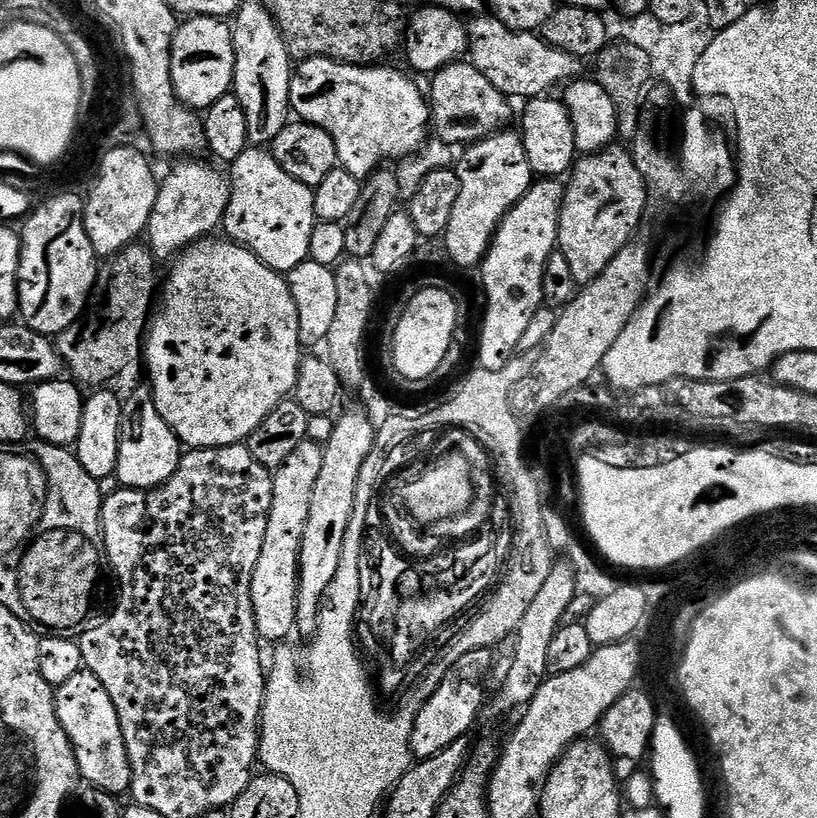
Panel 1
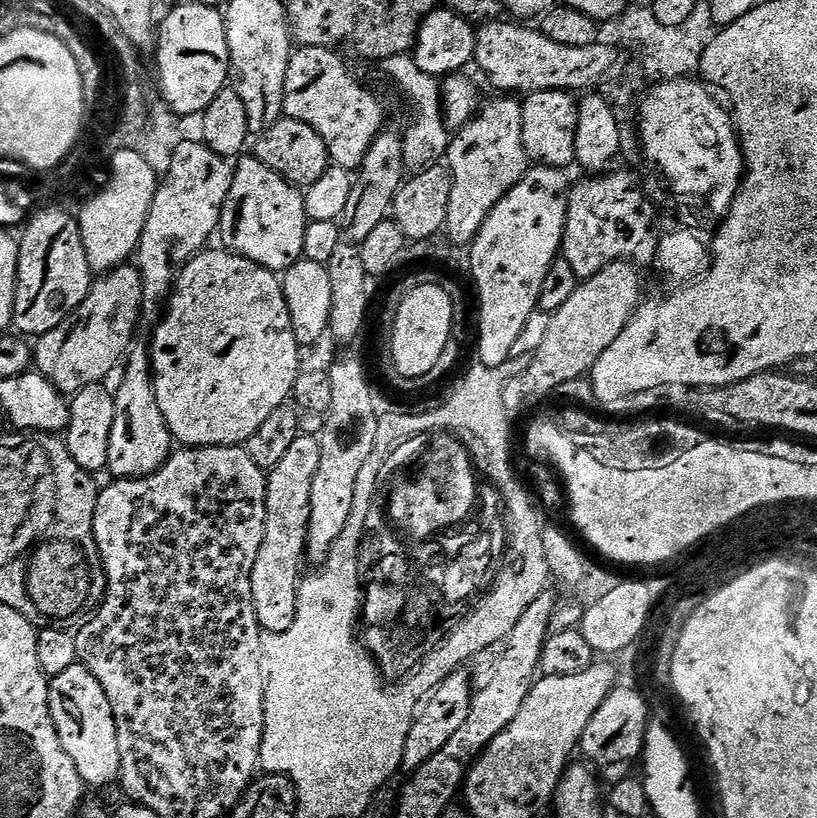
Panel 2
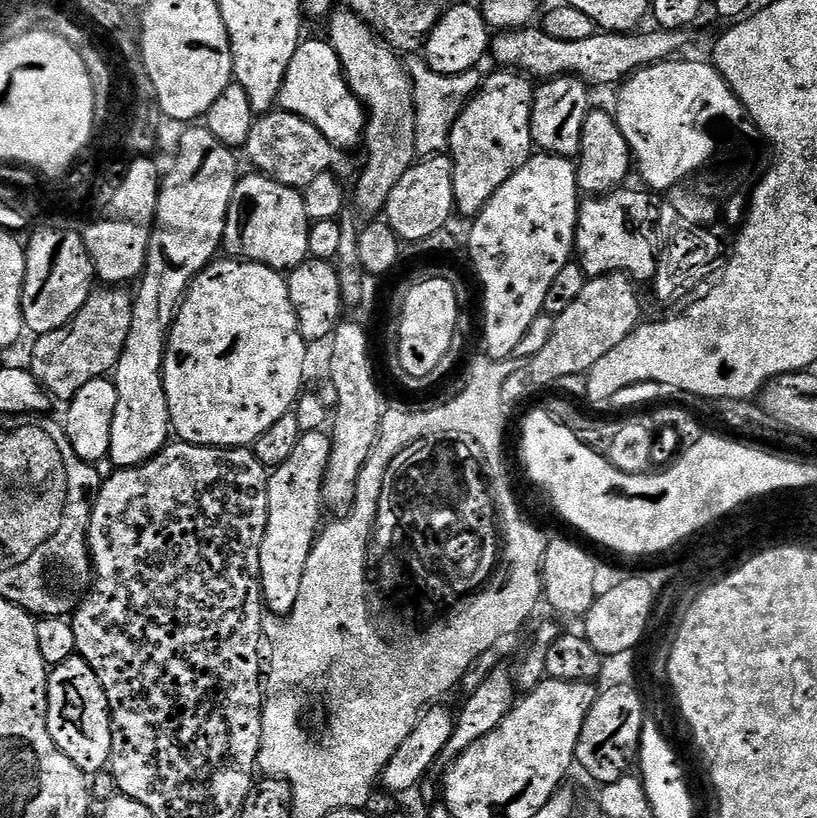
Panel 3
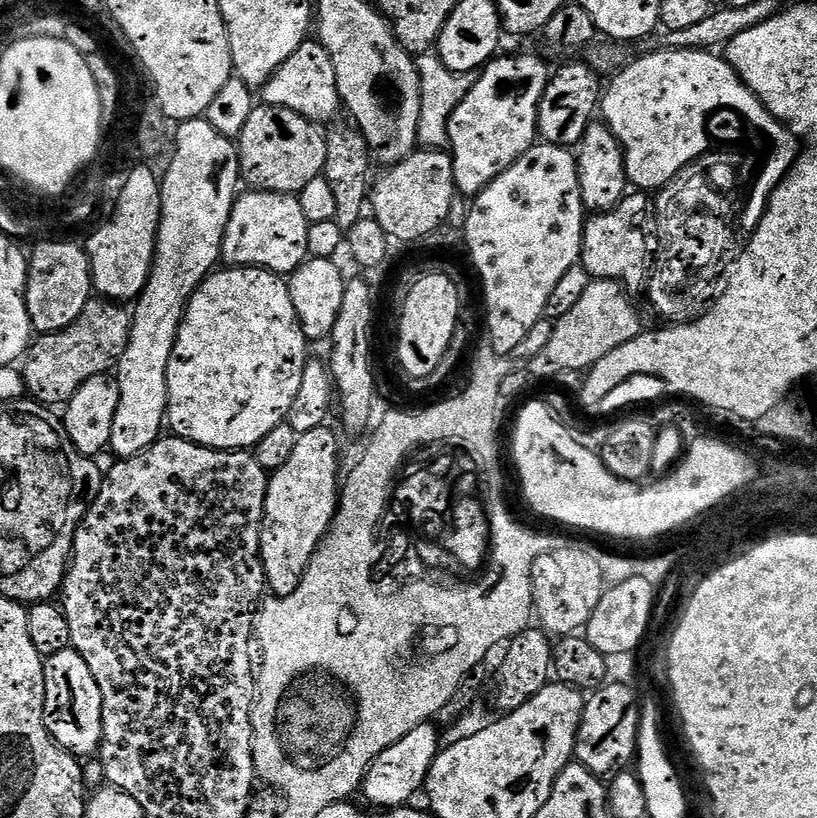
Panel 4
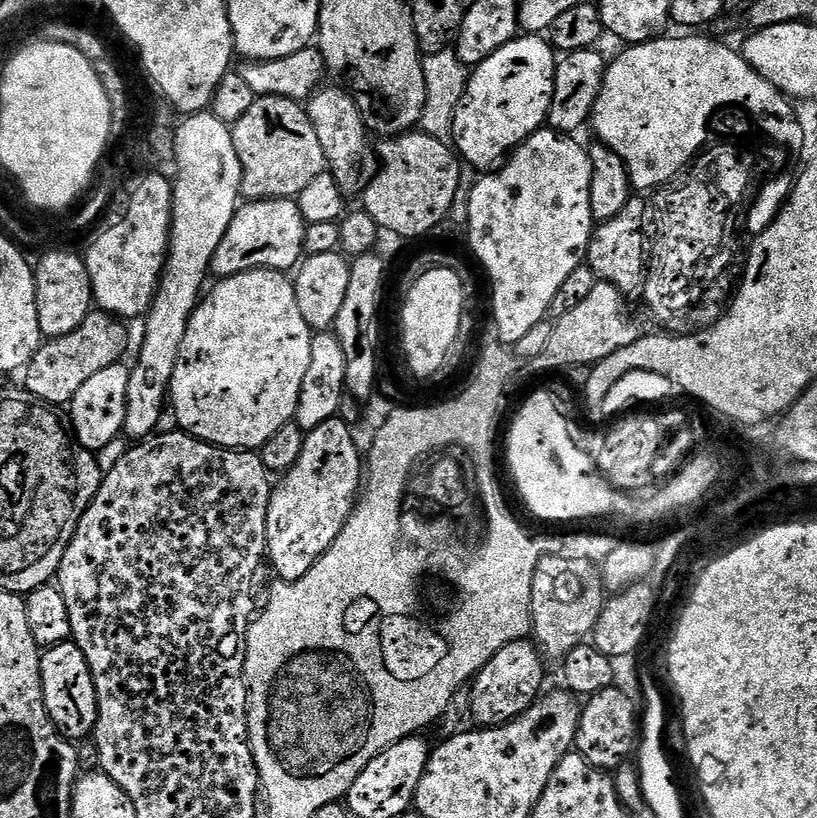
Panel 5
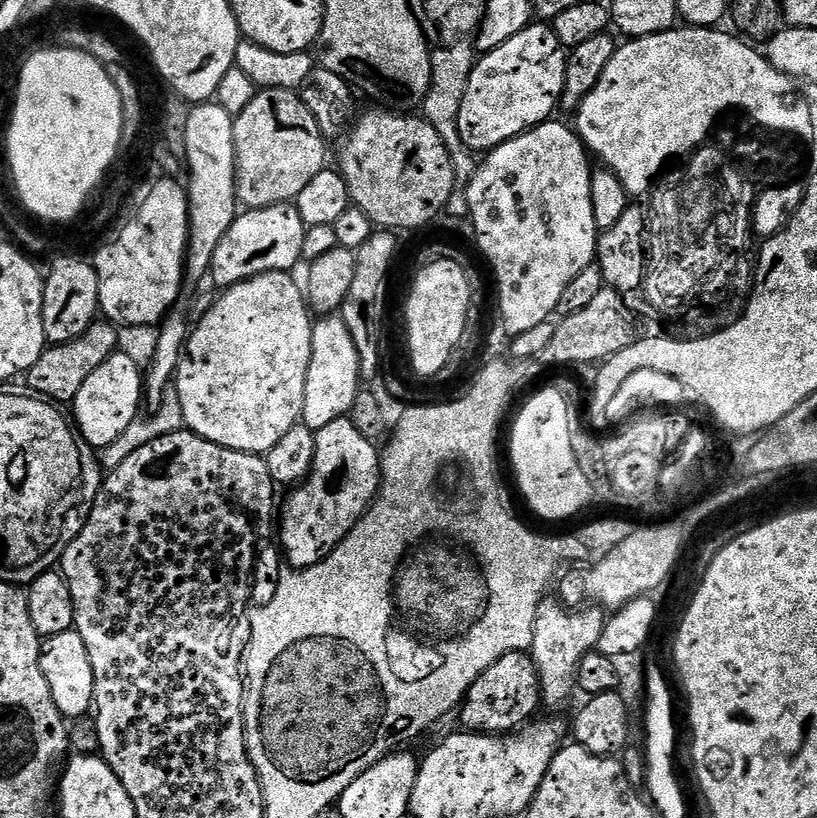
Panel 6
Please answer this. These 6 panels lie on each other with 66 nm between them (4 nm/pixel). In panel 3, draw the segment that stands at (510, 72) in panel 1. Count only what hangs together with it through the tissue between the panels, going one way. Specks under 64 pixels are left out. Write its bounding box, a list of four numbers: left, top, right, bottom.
[490,26,688,86]

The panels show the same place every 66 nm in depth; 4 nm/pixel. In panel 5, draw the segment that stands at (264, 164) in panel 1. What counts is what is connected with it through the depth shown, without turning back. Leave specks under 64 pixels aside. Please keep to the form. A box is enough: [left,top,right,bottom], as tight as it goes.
[211,198,305,278]

